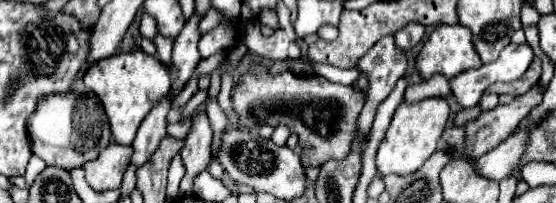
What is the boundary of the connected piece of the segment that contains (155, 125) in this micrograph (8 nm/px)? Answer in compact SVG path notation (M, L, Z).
M172 97L160 101L160 105L156 105L152 113L142 121L136 133L136 139L132 143L134 147L132 165L142 167L146 161L150 161L152 153L158 149L160 141L166 135L166 113L170 111L170 103L172 103Z

